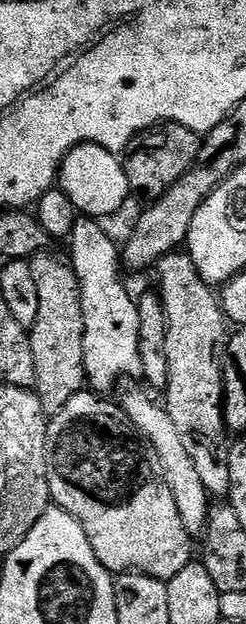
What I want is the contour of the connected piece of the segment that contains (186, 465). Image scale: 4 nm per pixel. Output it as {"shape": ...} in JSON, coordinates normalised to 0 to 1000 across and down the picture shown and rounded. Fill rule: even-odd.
{"shape":[[[577,619],[565,620],[533,620],[504,630],[500,639],[492,638],[500,660],[516,663],[533,679],[565,689],[598,715],[614,718],[646,760],[659,761],[687,790],[703,790],[703,803],[720,803],[720,822],[736,822],[736,841],[752,841],[752,848],[776,859],[821,859],[841,848],[841,822],[858,813],[833,777],[817,772],[801,750],[768,734],[768,724],[752,720],[703,681],[703,668],[687,668],[675,651],[646,647],[642,652],[610,639],[618,635]]]}

